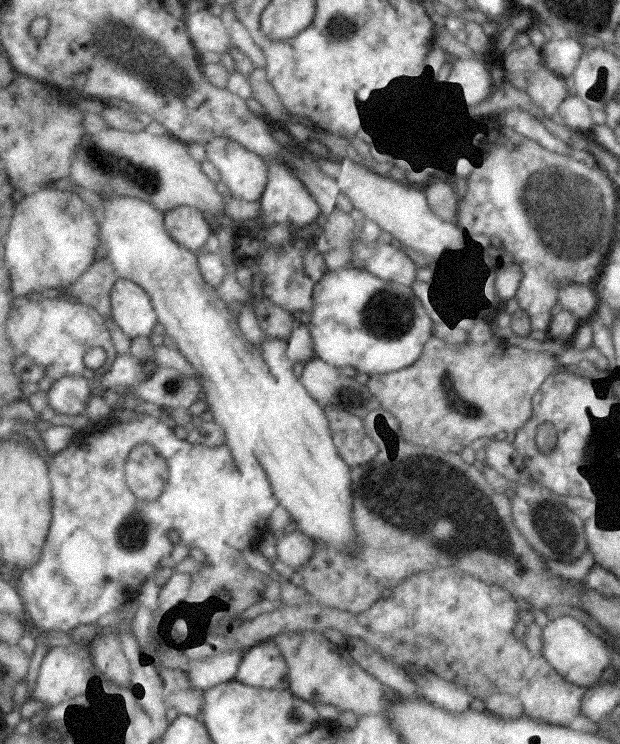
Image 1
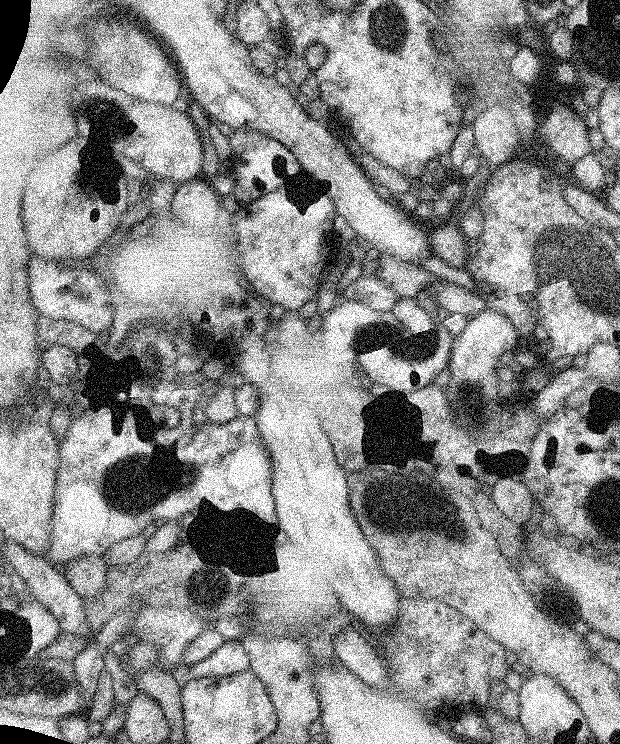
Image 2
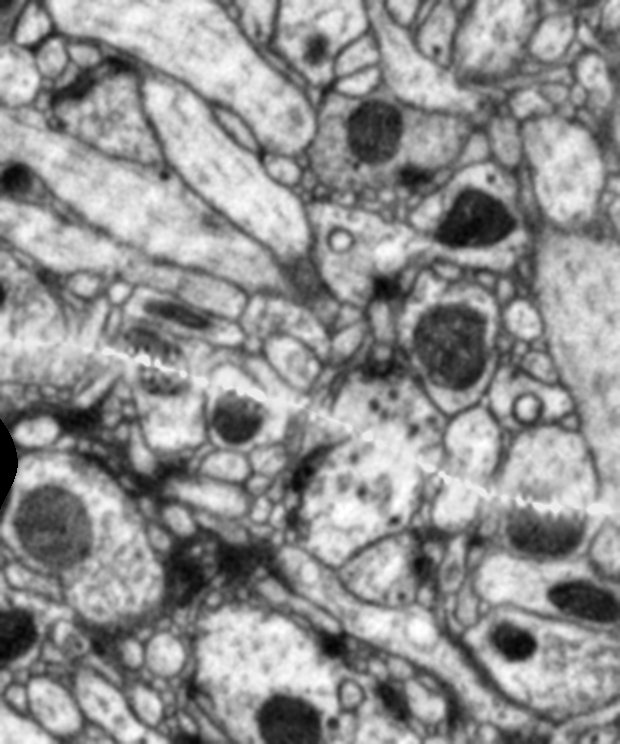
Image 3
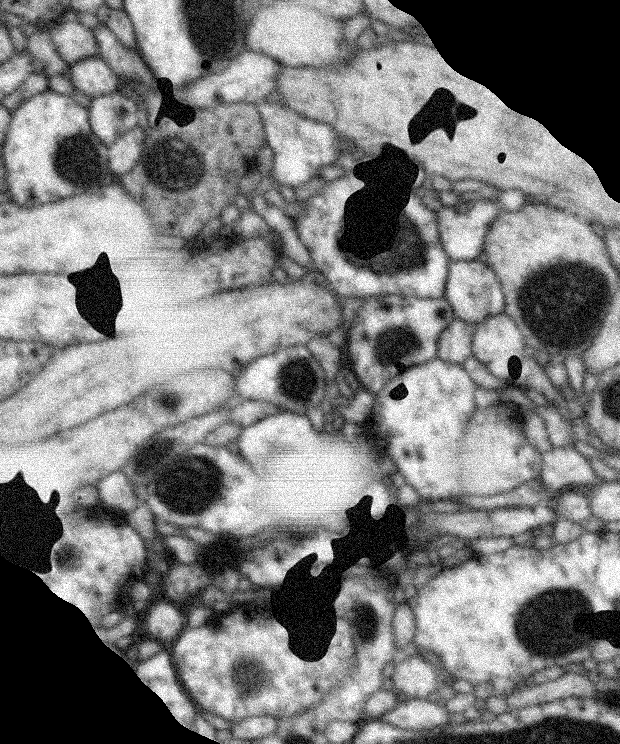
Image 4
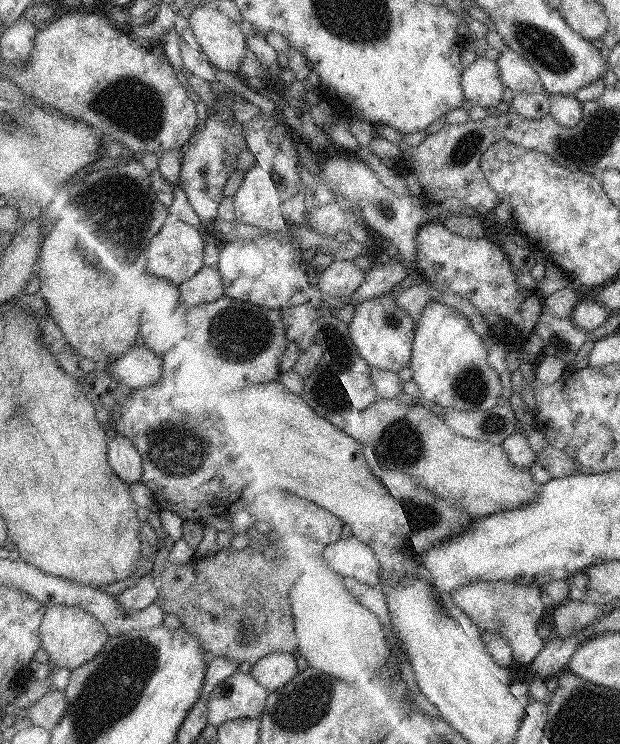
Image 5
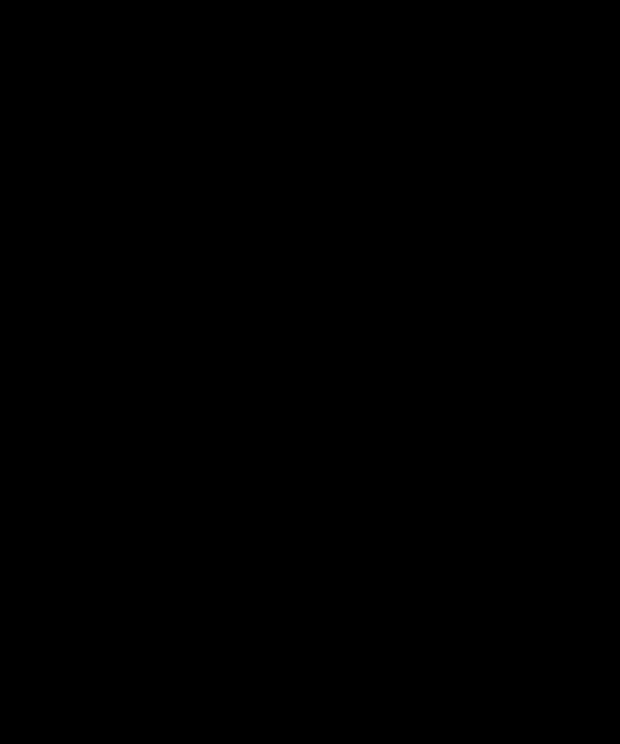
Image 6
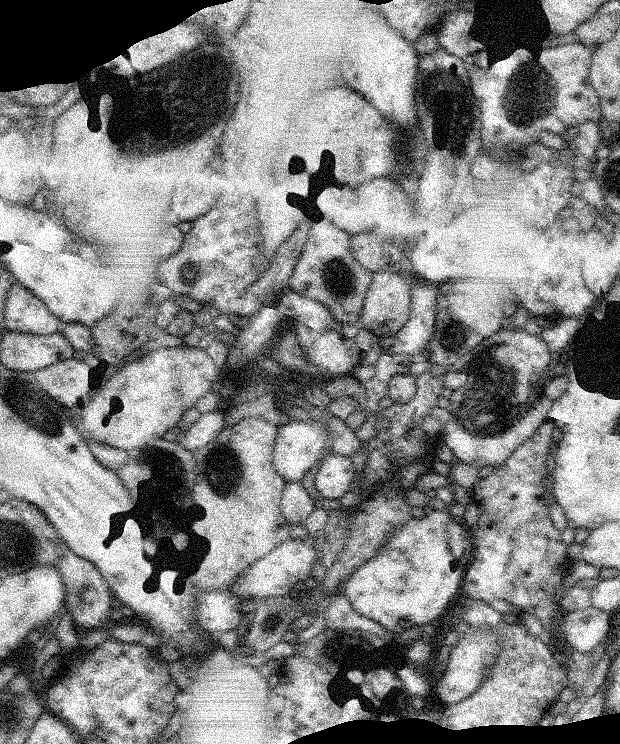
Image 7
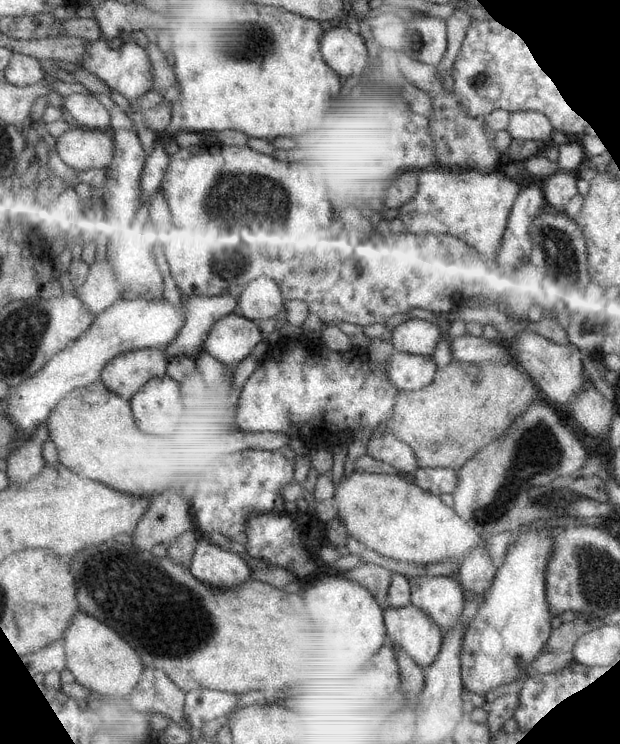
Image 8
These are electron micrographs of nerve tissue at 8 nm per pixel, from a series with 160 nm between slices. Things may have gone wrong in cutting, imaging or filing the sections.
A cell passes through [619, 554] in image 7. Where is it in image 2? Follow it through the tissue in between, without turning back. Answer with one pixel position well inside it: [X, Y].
[493, 129]

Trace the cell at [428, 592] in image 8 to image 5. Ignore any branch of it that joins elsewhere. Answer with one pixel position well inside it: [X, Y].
[274, 672]

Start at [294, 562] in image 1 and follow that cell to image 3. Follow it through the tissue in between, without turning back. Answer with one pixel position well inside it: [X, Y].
[285, 169]

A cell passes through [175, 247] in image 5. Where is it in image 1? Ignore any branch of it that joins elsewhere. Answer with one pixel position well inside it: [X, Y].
[190, 226]

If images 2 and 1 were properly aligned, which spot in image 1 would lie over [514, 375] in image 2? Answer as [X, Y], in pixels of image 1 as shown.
[500, 338]

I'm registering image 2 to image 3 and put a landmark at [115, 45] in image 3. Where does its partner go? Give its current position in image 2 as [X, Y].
[444, 726]

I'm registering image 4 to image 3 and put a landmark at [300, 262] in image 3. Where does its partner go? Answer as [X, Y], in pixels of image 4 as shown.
[226, 304]

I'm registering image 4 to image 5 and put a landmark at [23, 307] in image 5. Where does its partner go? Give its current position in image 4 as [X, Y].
[564, 188]

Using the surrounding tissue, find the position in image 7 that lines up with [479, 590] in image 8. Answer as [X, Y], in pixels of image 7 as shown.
[67, 431]

